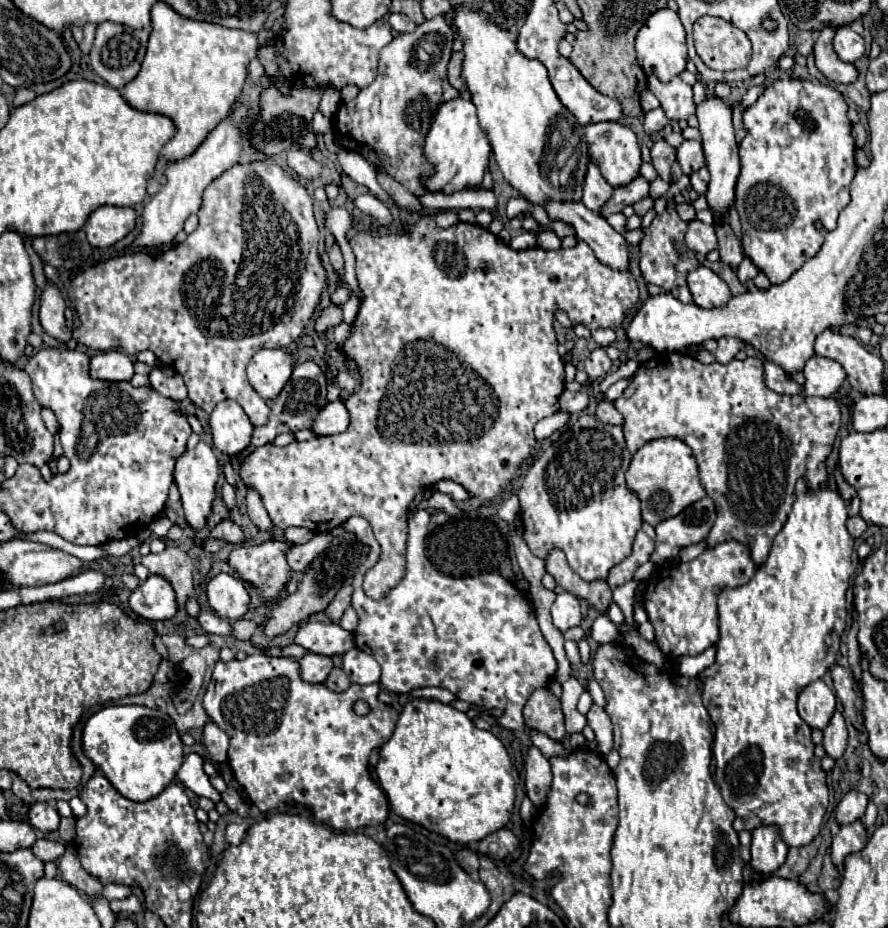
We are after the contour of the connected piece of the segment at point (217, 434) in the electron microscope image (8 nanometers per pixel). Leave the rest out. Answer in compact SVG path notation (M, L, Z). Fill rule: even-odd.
M224 400L214 408L210 416L210 428L214 446L230 456L242 452L250 444L254 432L250 418L234 400Z

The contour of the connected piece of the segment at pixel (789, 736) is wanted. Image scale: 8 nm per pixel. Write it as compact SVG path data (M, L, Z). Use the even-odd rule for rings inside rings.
M800 480L796 484L796 500L792 504L792 512L788 514L788 522L784 524L784 528L778 532L778 536L772 542L768 560L764 562L764 566L760 566L754 574L754 578L744 584L738 586L734 590L726 588L720 592L718 596L718 626L720 626L720 640L716 644L716 662L708 668L702 670L698 674L698 680L704 684L702 690L702 702L710 714L710 720L714 724L714 744L712 744L712 754L714 754L714 762L716 762L716 770L714 770L714 778L716 784L722 792L724 802L734 810L736 818L734 820L734 828L736 830L756 830L760 826L778 826L780 828L780 838L786 842L786 846L806 846L810 844L818 832L820 832L820 824L822 818L826 814L828 808L828 786L826 786L826 772L820 766L820 760L814 756L814 742L810 738L812 728L798 716L796 710L796 698L800 694L802 688L806 688L812 680L818 680L828 672L828 668L834 664L836 652L838 652L838 644L840 644L840 634L846 628L846 590L848 590L848 582L850 576L854 572L850 554L852 554L852 536L846 530L846 520L848 520L848 502L842 500L842 496L836 492L836 488L832 486L822 486L820 490L808 490L806 480Z

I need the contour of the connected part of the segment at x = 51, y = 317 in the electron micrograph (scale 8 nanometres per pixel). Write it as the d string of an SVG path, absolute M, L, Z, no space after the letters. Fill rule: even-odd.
M48 282L40 294L40 314L38 316L40 316L42 328L60 342L68 342L72 338L72 334L66 330L64 310L66 310L66 304L64 304L60 290Z

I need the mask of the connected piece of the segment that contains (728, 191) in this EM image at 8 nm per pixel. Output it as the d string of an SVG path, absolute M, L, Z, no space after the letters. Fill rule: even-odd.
M710 96L708 100L704 100L698 106L696 116L698 116L698 122L700 122L706 166L710 170L710 184L708 184L708 190L706 190L708 208L714 212L716 218L726 220L728 208L734 206L734 188L736 188L736 180L738 180L738 174L740 174L738 146L736 146L736 136L734 136L734 126L732 126L732 108L724 100L720 100L716 96Z

